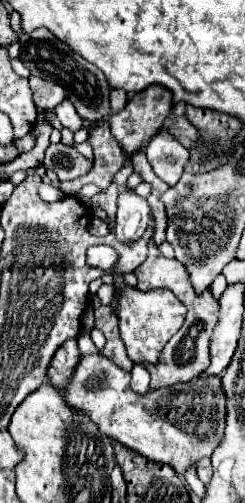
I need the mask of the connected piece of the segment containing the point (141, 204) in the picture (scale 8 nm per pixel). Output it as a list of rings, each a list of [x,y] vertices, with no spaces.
[[[123,186],[119,190],[119,208],[117,222],[113,232],[121,242],[133,242],[143,236],[147,224],[151,220],[151,206],[147,198],[135,194],[135,190]]]

